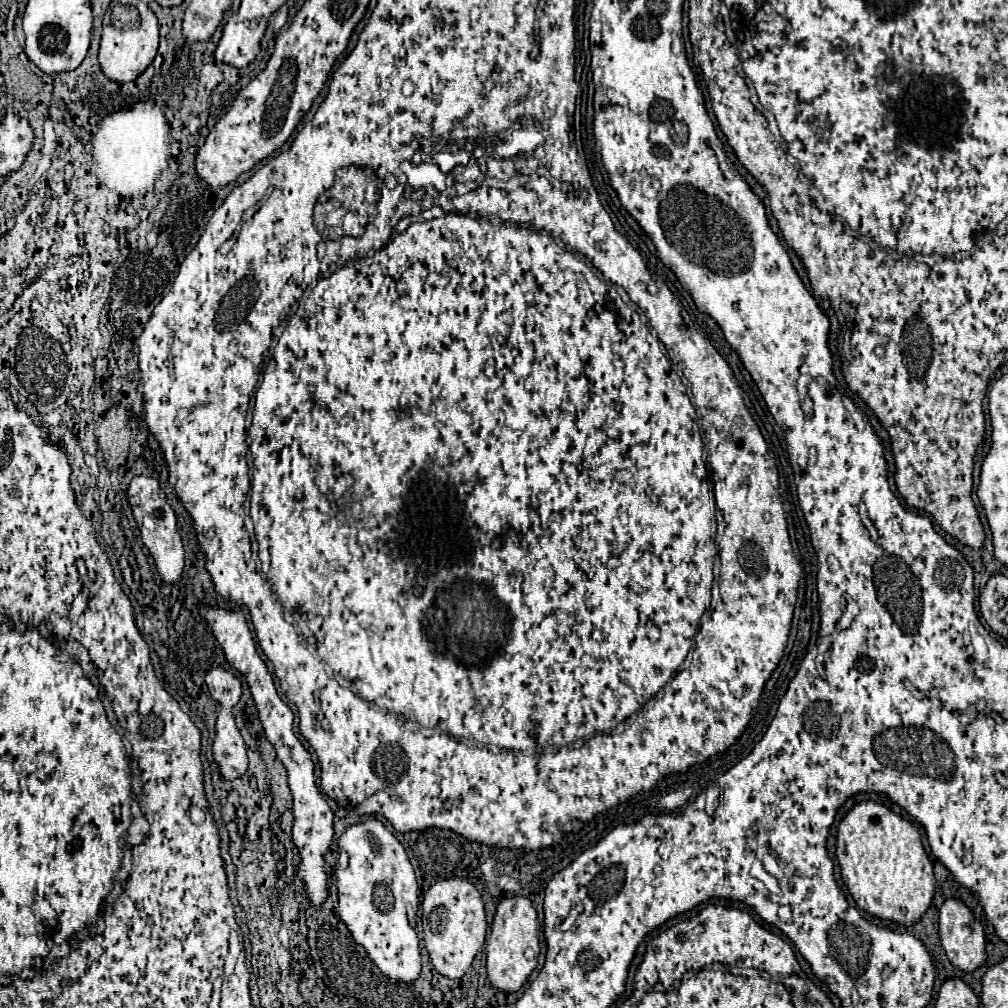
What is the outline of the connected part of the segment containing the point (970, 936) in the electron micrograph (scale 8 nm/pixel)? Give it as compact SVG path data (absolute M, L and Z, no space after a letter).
M947 900L939 914L941 946L953 966L973 972L985 964L985 932L973 912L959 900Z

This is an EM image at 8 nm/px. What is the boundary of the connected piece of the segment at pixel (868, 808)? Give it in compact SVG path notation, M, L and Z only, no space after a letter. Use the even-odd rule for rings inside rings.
M861 802L841 820L837 860L849 894L861 910L875 918L911 926L933 902L933 864L925 854L919 830L879 802Z

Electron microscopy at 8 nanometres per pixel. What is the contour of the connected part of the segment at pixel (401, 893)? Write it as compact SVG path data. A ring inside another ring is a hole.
M375 818L349 826L339 838L339 848L349 854L347 868L335 870L339 918L349 928L353 940L365 948L387 978L413 984L421 974L419 938L413 928L413 914L419 906L419 886L405 848L391 830Z

